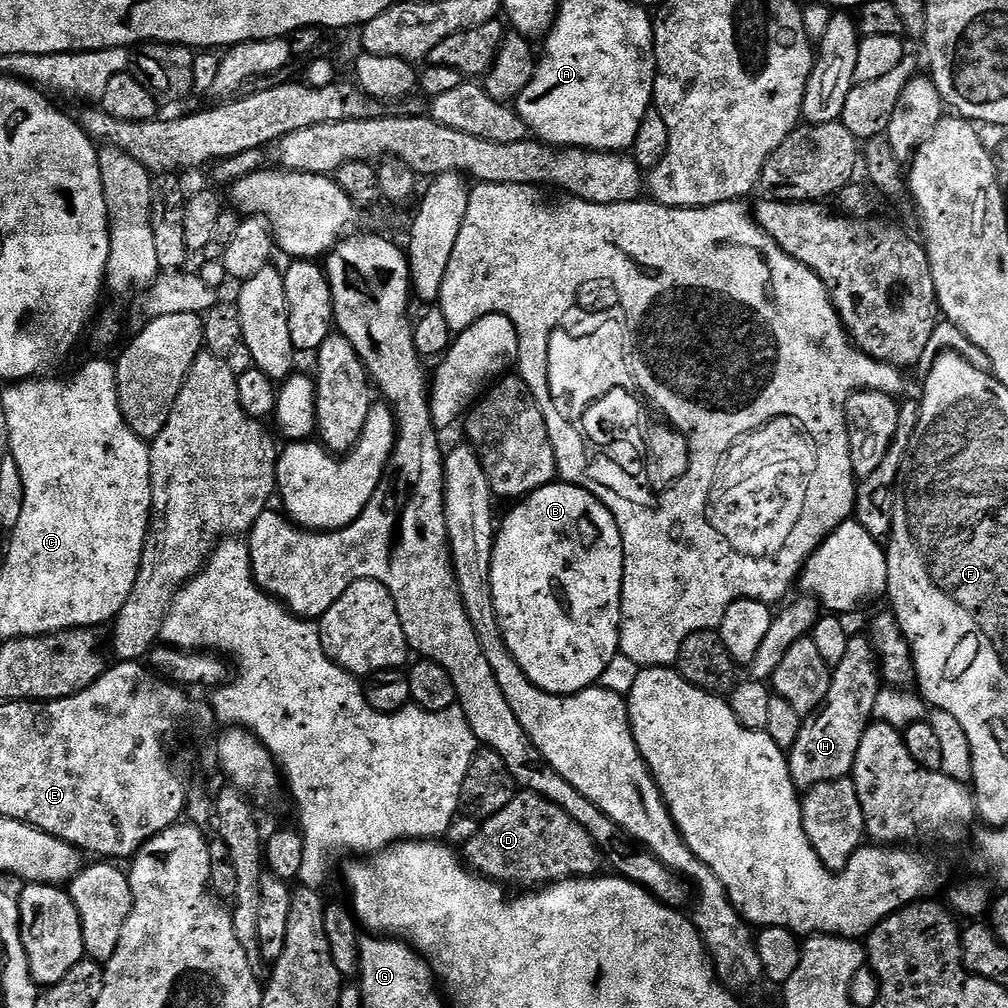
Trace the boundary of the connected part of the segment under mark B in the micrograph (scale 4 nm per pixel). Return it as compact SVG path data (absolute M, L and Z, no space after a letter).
M553 482L534 490L519 502L513 503L508 517L499 521L496 529L496 541L492 551L490 566L490 586L494 596L494 610L498 610L498 622L510 654L518 662L526 678L539 686L543 692L555 696L572 696L593 687L602 678L603 671L620 650L620 611L622 610L622 578L624 577L624 539L618 530L617 513L600 501L594 491L587 492L587 487L567 482Z

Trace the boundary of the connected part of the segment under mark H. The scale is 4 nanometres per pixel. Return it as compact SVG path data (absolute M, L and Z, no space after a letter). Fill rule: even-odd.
M853 635L842 662L832 668L830 690L824 703L803 721L797 741L787 753L788 769L797 789L807 790L822 782L851 777L862 734L873 723L875 699L882 687L880 666L871 639Z

